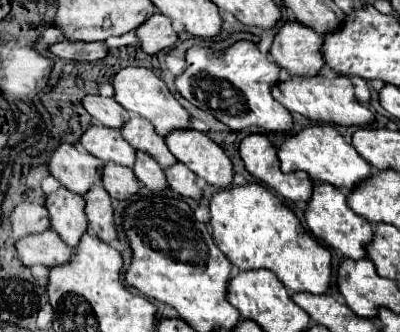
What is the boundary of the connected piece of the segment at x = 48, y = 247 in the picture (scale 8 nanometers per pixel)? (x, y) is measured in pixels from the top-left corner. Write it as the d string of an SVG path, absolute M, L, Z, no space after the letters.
M54 230L20 238L16 242L16 250L24 266L42 264L46 268L54 268L54 266L70 262L74 254L74 250L66 246Z

